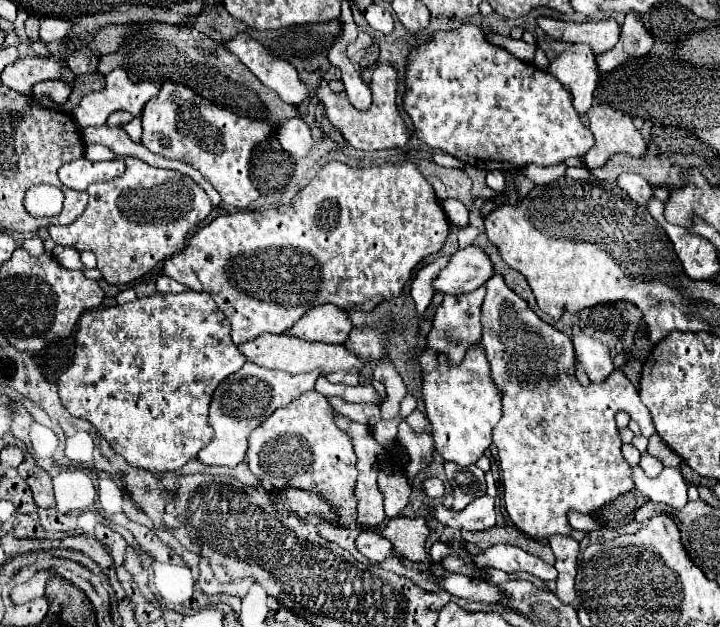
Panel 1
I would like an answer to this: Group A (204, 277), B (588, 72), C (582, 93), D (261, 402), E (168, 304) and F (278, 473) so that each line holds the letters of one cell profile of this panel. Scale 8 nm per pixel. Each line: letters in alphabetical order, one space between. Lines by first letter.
A
B C
D
E
F

